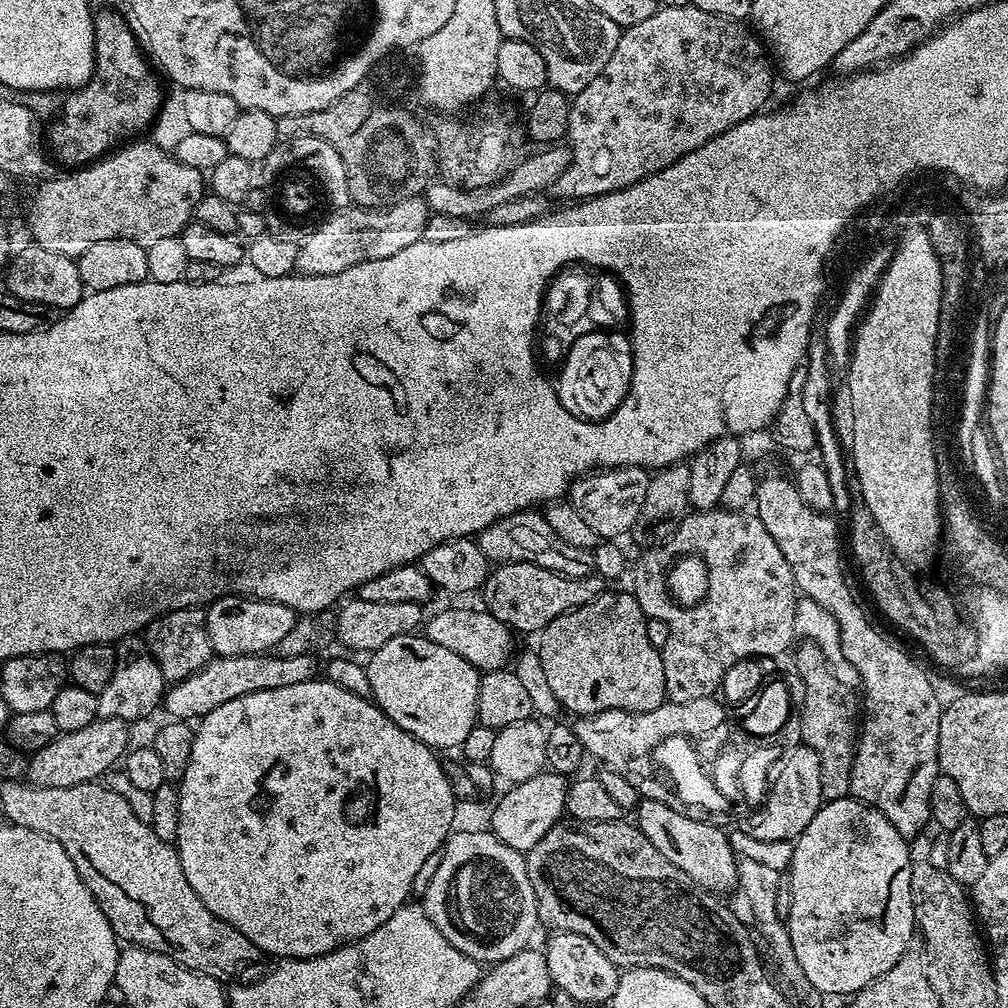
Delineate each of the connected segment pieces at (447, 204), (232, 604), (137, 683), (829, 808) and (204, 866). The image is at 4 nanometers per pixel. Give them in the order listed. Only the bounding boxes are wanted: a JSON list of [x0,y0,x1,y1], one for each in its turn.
[[422,146,570,219],[204,596,298,656],[98,635,166,722],[786,798,917,997],[174,678,458,960]]

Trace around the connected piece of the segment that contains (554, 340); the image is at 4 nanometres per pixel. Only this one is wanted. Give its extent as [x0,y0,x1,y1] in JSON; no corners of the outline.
[541,265,629,360]

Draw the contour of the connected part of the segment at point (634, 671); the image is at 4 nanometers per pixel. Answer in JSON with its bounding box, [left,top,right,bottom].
[538,590,666,717]

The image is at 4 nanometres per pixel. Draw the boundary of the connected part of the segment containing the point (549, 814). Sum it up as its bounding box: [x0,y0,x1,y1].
[492,770,568,854]

